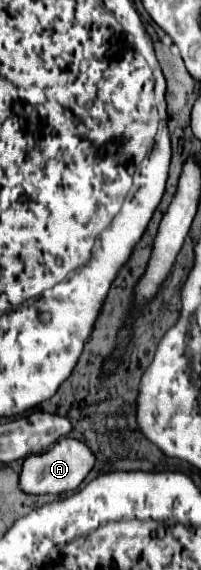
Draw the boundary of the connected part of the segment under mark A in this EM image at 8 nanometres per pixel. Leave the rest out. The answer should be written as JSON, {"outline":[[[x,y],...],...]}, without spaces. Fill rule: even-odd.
{"outline":[[[62,437],[48,451],[24,459],[22,473],[20,473],[20,487],[22,491],[34,495],[44,495],[44,493],[60,495],[60,493],[76,491],[80,483],[86,479],[86,475],[90,473],[90,469],[94,467],[94,463],[96,463],[96,455],[84,441]]]}

